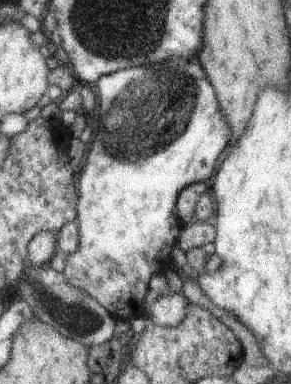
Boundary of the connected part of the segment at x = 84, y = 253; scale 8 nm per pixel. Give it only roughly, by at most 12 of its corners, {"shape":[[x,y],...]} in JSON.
{"shape":[[199,62],[97,81],[63,276],[143,317],[229,142]]}

